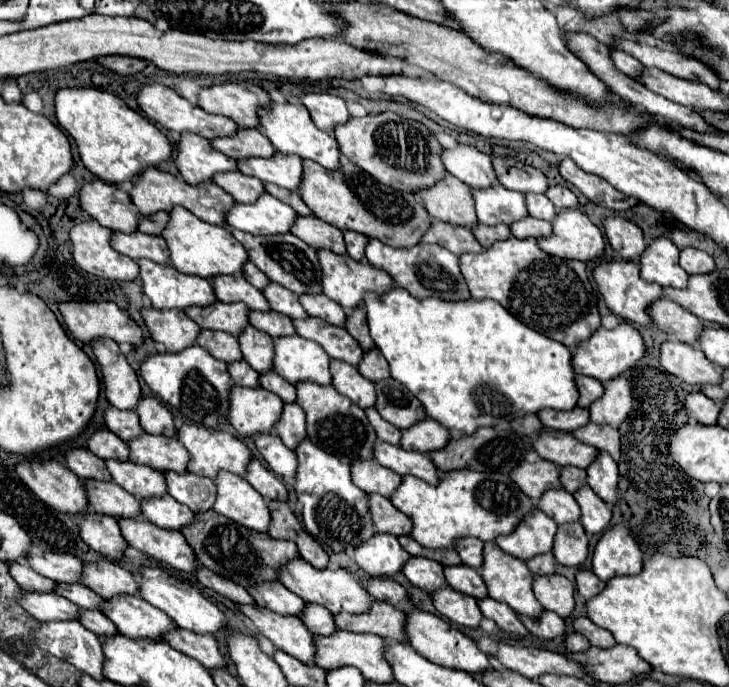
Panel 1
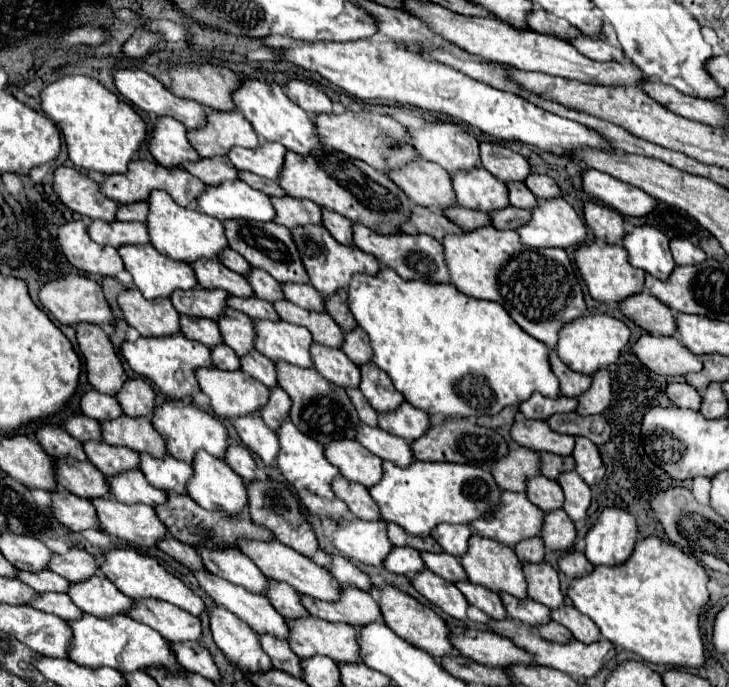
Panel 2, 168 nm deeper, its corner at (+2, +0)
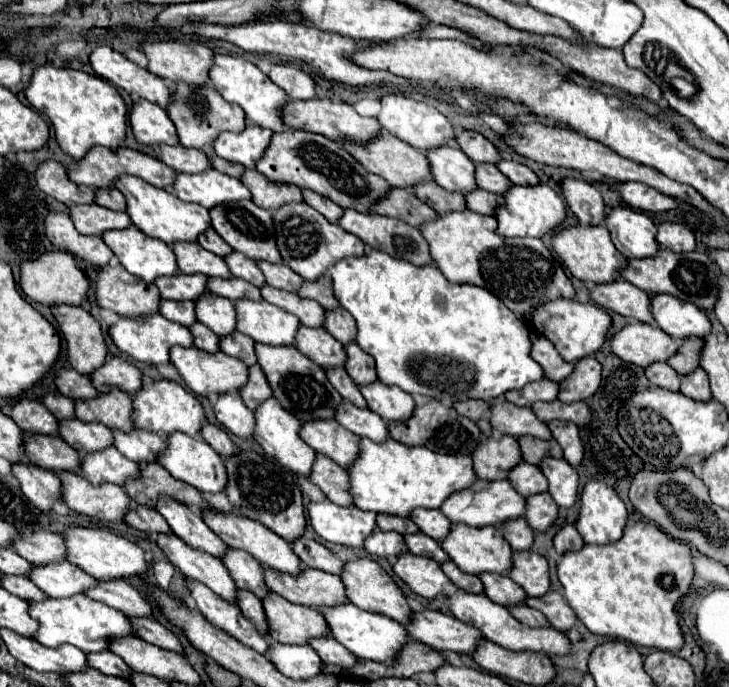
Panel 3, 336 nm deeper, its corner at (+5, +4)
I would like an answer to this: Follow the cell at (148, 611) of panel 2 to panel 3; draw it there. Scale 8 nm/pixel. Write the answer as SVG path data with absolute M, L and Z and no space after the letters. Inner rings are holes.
M114 580L112 584L98 582L98 586L92 588L92 592L86 592L86 596L124 612L128 618L152 618L154 612L146 596L124 580Z

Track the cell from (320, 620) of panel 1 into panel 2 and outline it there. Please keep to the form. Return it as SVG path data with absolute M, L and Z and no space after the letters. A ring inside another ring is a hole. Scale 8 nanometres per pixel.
M267 580L271 584L271 592L267 592L267 600L271 600L271 606L285 618L303 618L307 616L307 610L299 602L299 594L293 588L287 588L287 584L279 584L277 580Z

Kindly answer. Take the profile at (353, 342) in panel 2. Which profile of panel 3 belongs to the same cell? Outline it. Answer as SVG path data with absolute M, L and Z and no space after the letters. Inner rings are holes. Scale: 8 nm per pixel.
M336 308L332 312L326 312L326 320L324 320L324 328L344 346L352 344L356 340L356 322L354 318L344 310L344 308Z

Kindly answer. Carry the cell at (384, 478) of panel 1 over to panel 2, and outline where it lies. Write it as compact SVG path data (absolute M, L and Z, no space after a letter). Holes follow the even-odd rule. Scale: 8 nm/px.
M331 440L331 444L323 444L323 454L347 480L367 488L379 482L383 460L363 448L357 440Z

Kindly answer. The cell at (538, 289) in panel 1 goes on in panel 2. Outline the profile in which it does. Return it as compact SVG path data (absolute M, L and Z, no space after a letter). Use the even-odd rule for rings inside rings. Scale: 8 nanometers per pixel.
M493 226L487 228L477 228L475 232L467 234L447 234L445 240L441 242L443 254L445 254L445 264L451 274L451 282L457 284L457 290L473 296L473 298L483 298L483 300L493 300L501 304L509 316L529 332L529 336L537 338L543 342L547 348L557 346L557 334L563 328L563 324L579 318L585 314L587 306L583 300L581 284L577 280L577 274L573 270L573 264L567 256L565 250L561 248L527 248L519 242L519 234L513 230L497 230Z

